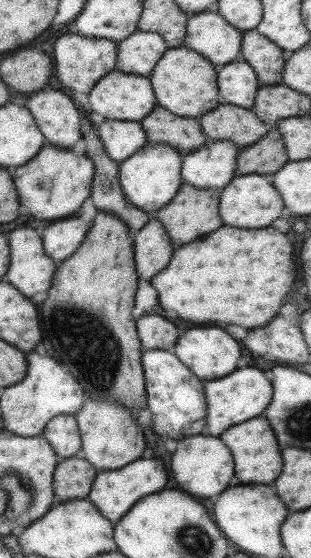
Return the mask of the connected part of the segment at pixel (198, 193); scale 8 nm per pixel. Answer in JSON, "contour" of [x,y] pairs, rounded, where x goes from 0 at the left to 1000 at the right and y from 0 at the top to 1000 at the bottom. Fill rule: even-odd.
{"contour":[[[585,328],[566,342],[566,351],[531,371],[492,382],[511,401],[527,405],[534,421],[547,423],[556,437],[579,439],[592,434],[617,434],[650,419],[669,419],[714,405],[717,398],[701,387],[701,358],[711,339],[701,337],[624,337],[611,330]]]}

